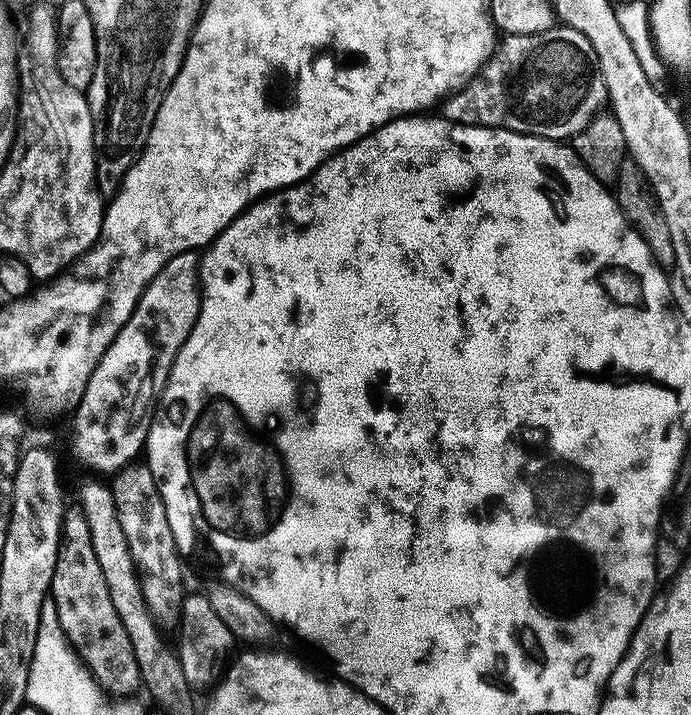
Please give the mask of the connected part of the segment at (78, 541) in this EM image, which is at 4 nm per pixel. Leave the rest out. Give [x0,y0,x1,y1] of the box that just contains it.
[50,506,142,698]

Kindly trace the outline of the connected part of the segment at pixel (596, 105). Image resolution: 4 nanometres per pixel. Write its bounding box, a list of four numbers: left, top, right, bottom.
[442,26,607,142]

